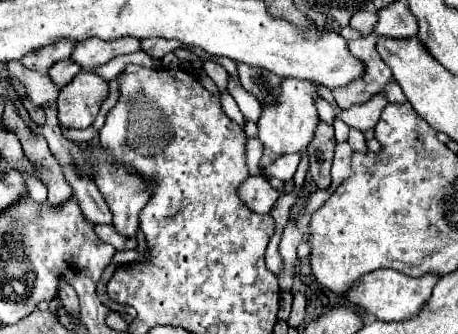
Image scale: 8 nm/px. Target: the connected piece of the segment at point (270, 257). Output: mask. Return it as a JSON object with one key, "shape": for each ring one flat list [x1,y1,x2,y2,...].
{"shape":[[276,231,268,243,268,249,266,249,266,267,272,271,272,273,278,273,280,267,282,267,282,261,280,261,280,255,278,255,278,243,280,243,282,235,280,231]]}

